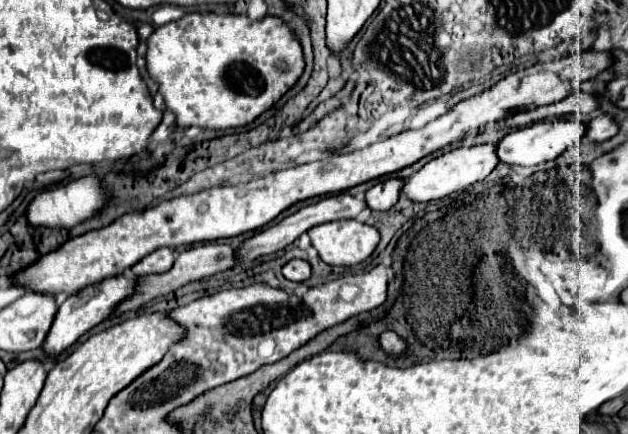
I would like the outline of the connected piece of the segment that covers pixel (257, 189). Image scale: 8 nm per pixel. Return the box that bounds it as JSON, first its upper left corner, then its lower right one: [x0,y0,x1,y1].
[17,51,611,295]

